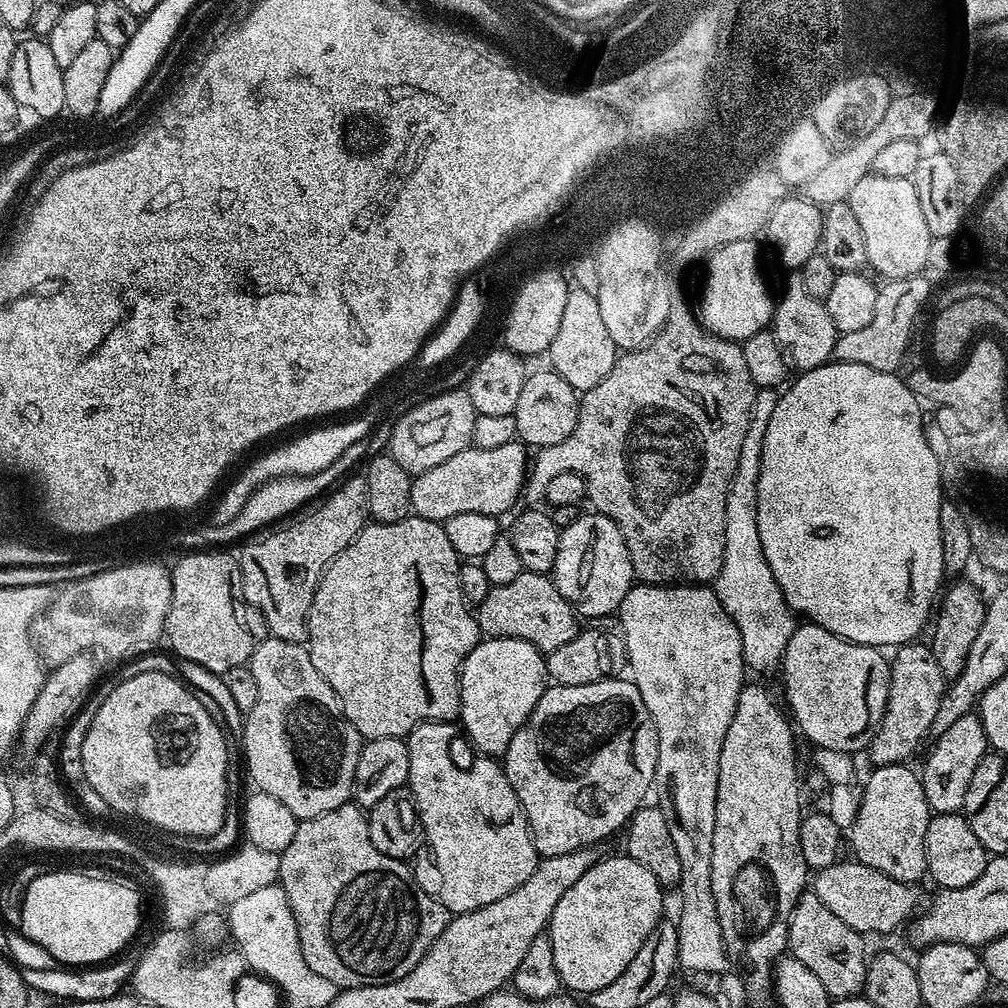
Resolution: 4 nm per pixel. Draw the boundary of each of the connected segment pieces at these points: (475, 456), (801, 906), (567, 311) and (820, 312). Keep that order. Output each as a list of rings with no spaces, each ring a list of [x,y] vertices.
[[[513,442],[506,446],[494,446],[494,450],[482,450],[475,446],[463,448],[454,458],[446,458],[434,470],[426,470],[421,476],[415,477],[410,490],[412,512],[427,520],[445,521],[454,518],[454,514],[490,514],[503,517],[503,512],[511,513],[517,507],[516,499],[520,491],[525,491],[526,477],[530,471],[530,452],[523,443]]]
[[[811,890],[805,891],[800,897],[788,923],[788,952],[791,959],[802,962],[806,970],[811,970],[821,980],[822,986],[826,986],[828,995],[832,998],[863,993],[870,959],[869,953],[864,953],[864,940],[861,933],[846,926],[846,922],[837,918],[827,908],[826,902],[822,902],[822,898],[818,898]]]
[[[573,287],[566,298],[566,307],[562,309],[558,334],[554,334],[554,342],[546,353],[547,359],[552,359],[551,371],[566,378],[575,392],[583,394],[598,386],[598,382],[610,374],[617,355],[616,343],[606,330],[595,292]]]
[[[792,274],[784,293],[779,293],[774,304],[770,331],[784,349],[785,357],[790,361],[793,369],[808,372],[829,363],[833,359],[832,351],[836,345],[837,331],[834,322],[830,322],[830,314],[826,310],[823,300],[810,298],[806,294],[806,286],[802,286],[799,275]]]

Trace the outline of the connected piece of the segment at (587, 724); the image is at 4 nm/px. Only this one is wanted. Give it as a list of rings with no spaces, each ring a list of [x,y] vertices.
[[[609,678],[590,682],[589,684],[579,684],[578,686],[566,686],[565,684],[552,684],[545,687],[542,698],[538,698],[538,706],[530,714],[530,718],[520,727],[518,734],[510,742],[510,746],[504,751],[502,757],[502,767],[510,786],[514,786],[514,794],[518,794],[518,802],[528,819],[528,825],[532,831],[532,841],[537,853],[541,857],[557,856],[558,854],[570,854],[570,850],[578,850],[585,846],[596,846],[607,836],[612,836],[616,831],[627,825],[628,821],[636,811],[645,803],[644,800],[654,788],[656,779],[656,767],[658,766],[658,734],[654,722],[650,718],[650,710],[646,710],[646,702],[642,702],[642,694],[638,694],[635,684],[631,679]]]

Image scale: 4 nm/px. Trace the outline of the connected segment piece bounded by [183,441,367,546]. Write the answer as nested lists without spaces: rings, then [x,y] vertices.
[[[365,441],[353,444],[330,467],[324,471],[317,472],[314,476],[277,477],[274,480],[269,480],[256,488],[248,496],[247,500],[244,501],[242,510],[234,519],[217,524],[218,526],[206,526],[198,530],[186,530],[183,534],[183,545],[222,546],[224,542],[230,542],[244,535],[244,537],[247,537],[257,533],[254,531],[296,511],[302,504],[310,501],[318,492],[321,491],[320,493],[323,493],[328,487],[331,487],[344,475],[347,475],[352,470],[350,468],[354,464],[358,463],[360,459],[363,461],[367,457],[366,445],[367,443]]]

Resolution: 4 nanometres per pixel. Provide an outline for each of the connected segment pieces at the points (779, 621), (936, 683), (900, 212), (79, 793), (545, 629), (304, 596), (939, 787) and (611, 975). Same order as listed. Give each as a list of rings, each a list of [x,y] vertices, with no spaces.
[[[775,388],[759,389],[752,404],[746,438],[742,438],[742,454],[738,454],[738,470],[734,470],[734,478],[726,494],[724,553],[714,581],[718,602],[722,602],[726,614],[730,614],[734,626],[738,626],[745,665],[756,672],[768,672],[783,661],[786,642],[790,642],[798,626],[797,617],[774,578],[774,570],[770,570],[770,562],[766,562],[762,538],[758,534],[758,474],[762,466],[762,438],[766,438],[766,426],[770,423],[770,414],[774,414],[777,395]]]
[[[924,642],[920,643],[901,644],[895,649],[896,657],[894,655],[891,657],[890,667],[892,673],[890,674],[890,694],[886,702],[886,714],[878,726],[876,737],[873,738],[866,752],[866,756],[873,760],[871,762],[873,765],[879,766],[911,761],[910,758],[915,754],[916,747],[924,739],[929,739],[932,723],[934,722],[934,714],[938,714],[938,706],[942,702],[946,691],[946,679],[942,670],[938,668],[929,645]]]
[[[869,174],[862,178],[862,182],[858,182],[858,186],[854,186],[854,190],[850,190],[847,202],[862,226],[868,262],[877,277],[897,280],[919,276],[927,269],[927,254],[933,236],[926,227],[922,205],[918,203],[918,190],[912,185],[911,179]]]
[[[153,650],[145,655],[137,656],[127,662],[121,663],[117,672],[101,675],[100,679],[96,682],[96,687],[88,694],[87,700],[84,705],[76,711],[75,716],[67,721],[66,727],[63,729],[64,737],[60,740],[60,756],[58,755],[58,767],[60,769],[61,777],[70,789],[71,795],[75,797],[81,805],[85,804],[86,807],[97,807],[100,804],[100,796],[92,787],[90,782],[86,782],[86,774],[82,770],[82,742],[86,730],[90,730],[90,722],[94,718],[94,714],[98,714],[98,706],[102,702],[106,702],[106,698],[110,694],[114,694],[114,690],[126,678],[134,678],[134,674],[142,674],[143,672],[171,672],[177,671],[177,661],[171,655],[163,656],[160,650]]]
[[[522,571],[514,582],[494,584],[486,598],[475,605],[474,615],[476,625],[485,637],[494,640],[518,638],[522,642],[530,642],[545,654],[558,650],[558,646],[566,646],[578,631],[578,617],[571,602],[562,598],[551,575],[543,572]]]
[[[354,475],[333,487],[323,497],[324,504],[318,505],[309,516],[261,540],[249,539],[249,544],[238,552],[246,598],[262,613],[264,624],[275,639],[298,644],[307,637],[310,606],[328,563],[338,558],[338,554],[342,554],[342,550],[346,550],[346,546],[350,546],[364,525],[369,523],[368,477]]]
[[[969,714],[958,718],[958,722],[954,722],[954,726],[950,726],[950,730],[946,730],[946,734],[938,737],[935,743],[924,769],[918,772],[922,790],[926,790],[926,802],[936,814],[960,812],[966,802],[966,790],[970,790],[970,778],[974,778],[978,762],[982,762],[990,748],[979,715]]]
[[[626,854],[619,855],[605,855],[594,866],[590,866],[590,870],[582,874],[582,878],[578,878],[578,882],[574,882],[574,886],[570,886],[566,894],[562,894],[558,906],[554,906],[554,914],[546,929],[554,946],[554,966],[558,966],[561,985],[565,989],[573,988],[568,989],[573,993],[587,994],[610,986],[610,982],[614,982],[614,978],[618,978],[622,970],[630,966],[630,962],[634,962],[634,954],[642,950],[642,942],[650,938],[654,926],[665,915],[665,889],[658,878],[654,878],[654,874],[646,870],[646,866],[634,862]]]

